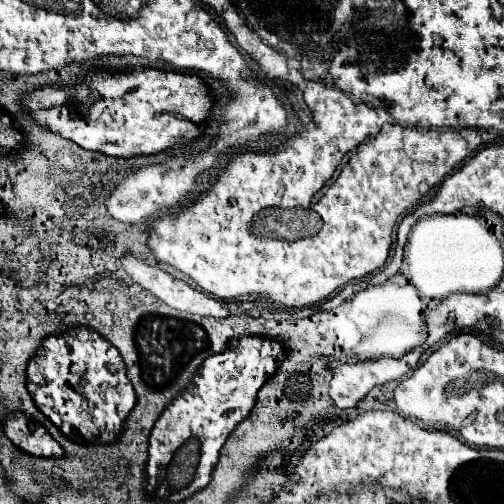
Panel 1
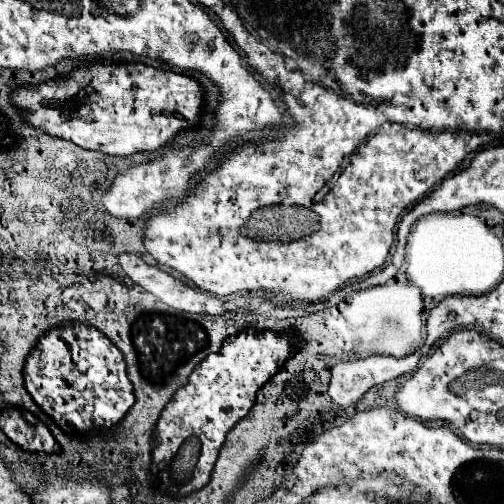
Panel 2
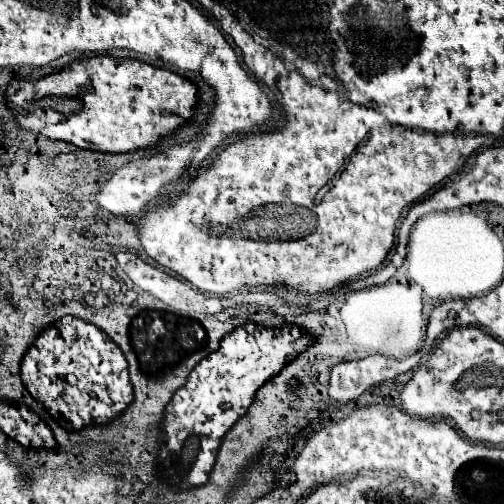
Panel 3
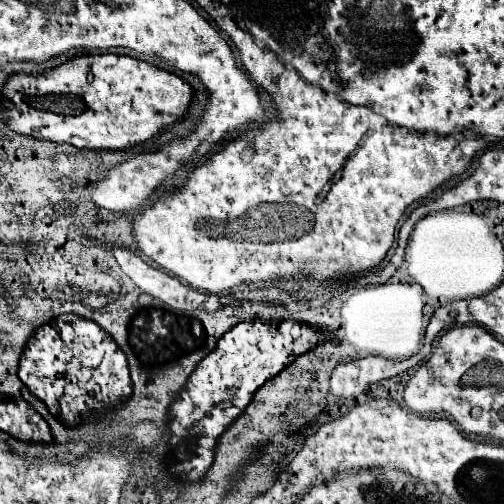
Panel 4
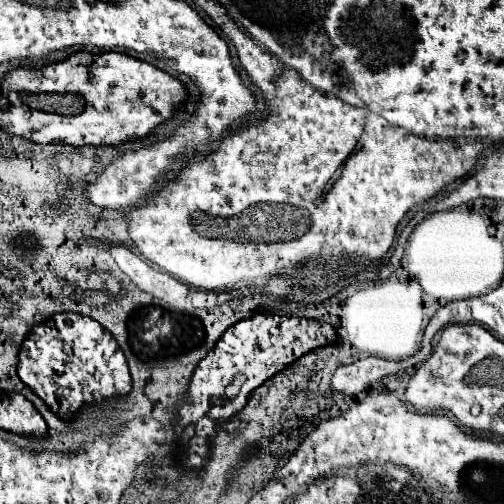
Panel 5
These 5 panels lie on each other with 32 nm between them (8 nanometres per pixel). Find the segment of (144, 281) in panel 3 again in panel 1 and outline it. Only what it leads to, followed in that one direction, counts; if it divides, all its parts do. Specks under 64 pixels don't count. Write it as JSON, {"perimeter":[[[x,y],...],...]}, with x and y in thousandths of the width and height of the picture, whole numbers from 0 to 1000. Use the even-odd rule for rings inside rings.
{"perimeter":[[[250,508],[242,516],[250,540],[262,548],[266,560],[286,567],[294,579],[302,579],[310,591],[329,599],[333,607],[377,619],[377,623],[397,623],[397,627],[425,627],[425,631],[452,631],[456,615],[448,599],[458,595],[433,595],[423,583],[393,579],[381,567],[373,567],[361,556],[341,552],[337,544],[321,540],[317,532],[302,532],[262,508]]]}

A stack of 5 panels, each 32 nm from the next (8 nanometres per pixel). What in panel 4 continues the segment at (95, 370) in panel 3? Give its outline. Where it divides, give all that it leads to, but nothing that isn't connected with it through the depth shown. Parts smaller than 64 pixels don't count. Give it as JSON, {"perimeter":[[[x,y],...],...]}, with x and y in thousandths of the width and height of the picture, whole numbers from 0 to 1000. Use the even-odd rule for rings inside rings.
{"perimeter":[[[147,623],[115,627],[75,651],[48,690],[36,746],[131,849],[155,849],[175,825],[214,821],[262,786],[246,698],[198,647]]]}

